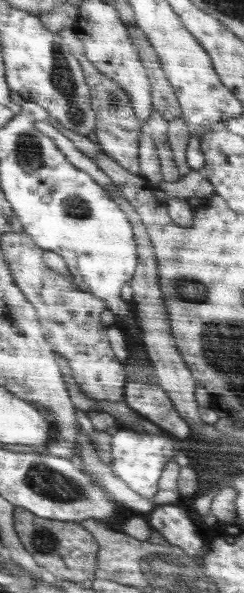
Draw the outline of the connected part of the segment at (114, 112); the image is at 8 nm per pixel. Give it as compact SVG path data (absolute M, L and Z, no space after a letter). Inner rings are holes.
M63 28L59 32L63 42L70 48L70 53L79 60L79 64L86 73L87 84L90 85L91 96L93 97L93 109L98 118L94 139L102 147L102 151L107 155L114 157L123 169L129 171L131 175L140 175L138 160L138 144L141 142L141 136L146 131L143 122L135 116L134 108L130 103L130 96L115 84L105 73L101 73L91 64L91 61L85 56L84 46L74 29Z

